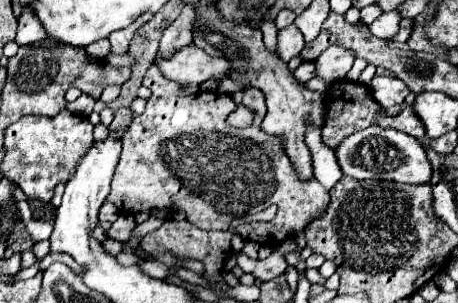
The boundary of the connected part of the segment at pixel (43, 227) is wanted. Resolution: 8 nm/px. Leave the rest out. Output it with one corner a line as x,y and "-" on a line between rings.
20,201
18,205
20,205
22,221
24,221
28,233
32,235
32,239
34,239
34,241
44,241
44,239
48,239
50,233
52,233
52,221
34,221
34,219
30,217
30,205
28,205
26,201

